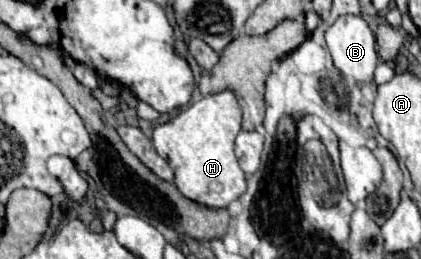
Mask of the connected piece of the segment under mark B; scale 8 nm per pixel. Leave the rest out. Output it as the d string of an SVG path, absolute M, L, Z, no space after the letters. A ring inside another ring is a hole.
M340 16L328 30L326 30L326 46L332 56L334 66L342 72L344 78L354 80L354 82L372 82L374 78L374 68L378 62L376 54L376 36L370 30L368 22L362 16Z

